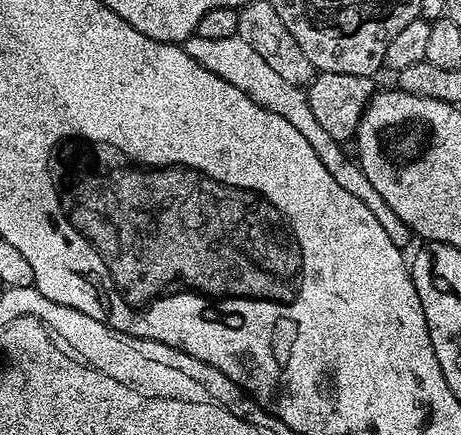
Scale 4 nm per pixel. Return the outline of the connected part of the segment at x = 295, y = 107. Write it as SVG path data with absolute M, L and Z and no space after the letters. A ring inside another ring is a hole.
M193 34L183 41L182 47L186 54L190 54L190 58L194 58L194 62L198 62L198 66L206 66L210 74L218 74L218 78L230 82L230 86L238 86L242 94L249 96L258 106L270 110L270 114L286 118L286 122L290 122L290 126L294 126L294 130L301 132L302 138L310 142L314 154L322 158L322 166L326 166L326 170L334 174L334 182L338 182L338 186L343 186L348 193L354 194L354 198L358 198L358 202L362 202L362 206L366 206L366 210L370 210L370 214L378 218L378 223L382 225L382 230L386 230L394 246L401 250L407 249L407 244L414 240L414 233L406 226L406 222L402 222L402 218L398 218L398 214L394 214L394 210L390 210L390 206L386 206L386 202L382 202L382 194L378 194L378 190L370 186L370 178L366 178L359 163L340 149L343 148L341 141L330 138L330 134L322 130L322 125L314 119L314 110L310 110L307 91L301 85L285 82L263 60L262 54L258 54L258 50L254 50L254 46L250 46L250 42L246 42L241 36L198 38Z

